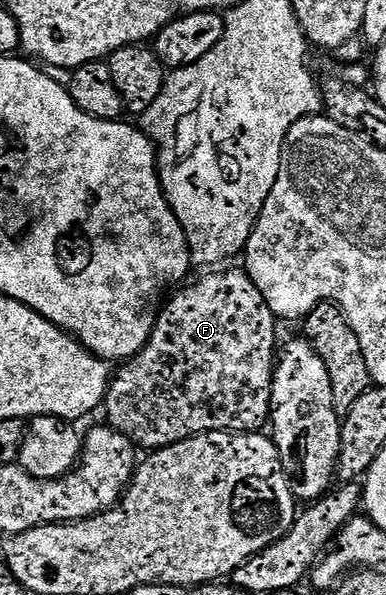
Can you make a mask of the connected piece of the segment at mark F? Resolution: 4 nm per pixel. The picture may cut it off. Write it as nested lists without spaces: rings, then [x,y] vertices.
[[[243,268],[228,269],[225,273],[218,272],[222,271],[201,272],[199,274],[201,277],[197,281],[189,280],[187,284],[180,287],[185,287],[185,289],[177,288],[175,290],[177,293],[172,298],[169,296],[163,302],[162,308],[157,312],[156,326],[152,328],[152,334],[148,341],[145,342],[143,351],[123,362],[117,368],[120,370],[117,373],[115,370],[111,374],[108,393],[104,397],[102,413],[108,416],[106,421],[111,428],[129,437],[133,445],[141,450],[155,451],[164,449],[167,445],[184,441],[188,437],[197,437],[200,433],[259,433],[269,424],[272,412],[272,375],[276,371],[276,362],[278,360],[278,341],[276,345],[278,319],[270,311],[266,299],[262,299],[262,291],[258,291],[258,287],[254,287],[250,275]]]

